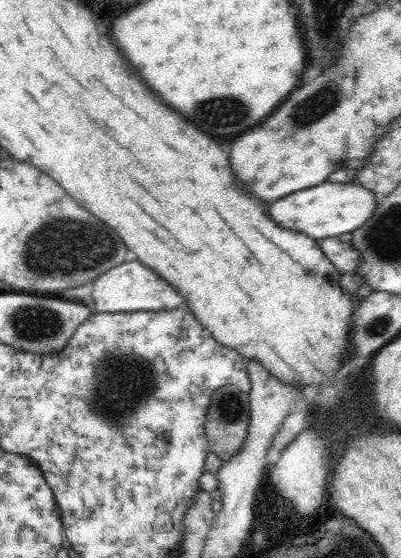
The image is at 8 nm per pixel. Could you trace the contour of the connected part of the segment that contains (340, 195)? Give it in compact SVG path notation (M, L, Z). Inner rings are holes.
M328 181L269 202L267 215L282 229L288 229L288 231L294 231L294 233L305 233L309 238L320 240L337 238L342 233L356 231L373 215L375 206L379 202L380 197L378 195L359 184L353 182L331 183Z

